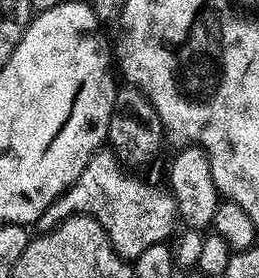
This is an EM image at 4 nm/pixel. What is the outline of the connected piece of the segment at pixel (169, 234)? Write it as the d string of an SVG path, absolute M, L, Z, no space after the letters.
M112 149L96 150L87 160L79 180L64 190L43 212L36 222L38 231L53 230L75 214L87 214L107 232L115 252L126 260L136 260L139 252L151 248L151 244L169 242L174 237L173 229L179 226L177 204L164 185L152 186L133 174L128 174L120 158Z

